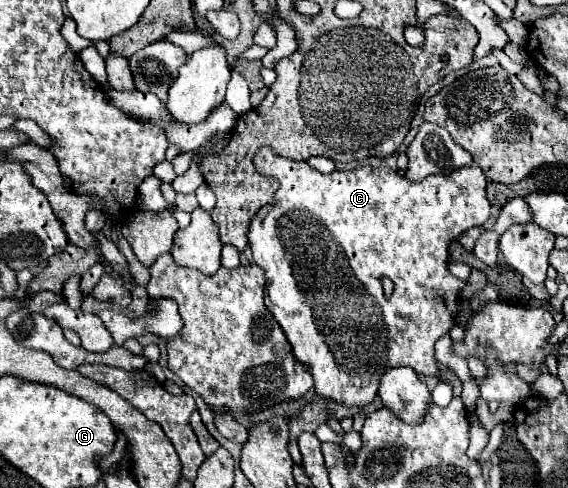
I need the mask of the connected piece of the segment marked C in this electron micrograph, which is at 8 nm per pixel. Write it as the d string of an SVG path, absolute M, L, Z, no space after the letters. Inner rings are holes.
M263 146L255 154L253 164L255 164L255 168L261 176L273 176L281 184L281 188L275 192L273 202L263 206L253 216L251 226L249 226L249 234L247 234L251 252L253 252L253 260L255 260L257 266L261 266L265 270L265 278L267 278L264 304L269 308L269 312L275 316L279 326L283 328L285 336L289 338L289 342L293 346L293 354L297 356L297 360L311 368L311 374L315 378L315 390L321 396L333 398L335 402L341 402L345 406L361 406L363 408L377 394L381 372L385 372L393 366L409 366L419 376L435 376L437 366L435 366L433 344L437 342L439 336L447 334L449 328L453 326L455 314L457 314L457 308L459 308L457 292L465 286L463 280L457 280L455 276L451 276L447 272L447 256L449 256L447 248L453 240L457 240L469 228L481 226L489 218L489 210L491 210L491 204L485 196L487 180L485 180L481 168L471 164L471 166L465 166L461 170L451 172L449 176L429 176L423 182L409 182L405 176L401 176L399 172L395 172L391 168L371 168L371 166L363 166L363 168L357 168L357 170L335 170L331 174L321 174L315 168L311 168L307 162L295 162L295 160L283 158L283 156L275 154L273 150L269 150L267 146ZM381 276L391 278L393 284L395 284L395 290L389 298L385 296L383 286L379 282Z

